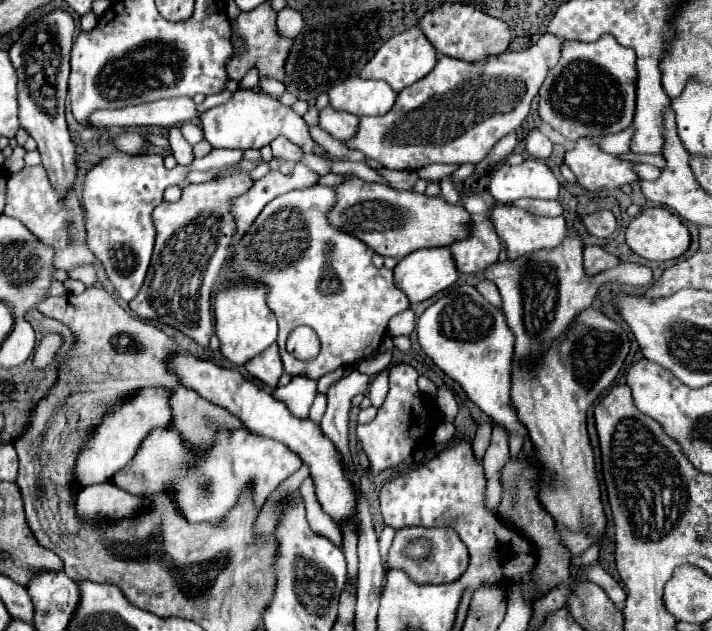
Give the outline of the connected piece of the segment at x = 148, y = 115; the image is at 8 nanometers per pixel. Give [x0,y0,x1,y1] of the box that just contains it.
[91,97,197,127]

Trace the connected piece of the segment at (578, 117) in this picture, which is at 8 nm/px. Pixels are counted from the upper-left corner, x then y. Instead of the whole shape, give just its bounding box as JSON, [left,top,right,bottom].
[539,35,637,141]

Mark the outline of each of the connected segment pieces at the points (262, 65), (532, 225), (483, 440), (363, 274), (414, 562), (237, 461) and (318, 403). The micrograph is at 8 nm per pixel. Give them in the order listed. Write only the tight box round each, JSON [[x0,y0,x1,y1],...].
[[227,1,293,83],[489,201,567,259],[473,421,491,457],[227,185,409,379],[389,527,467,583],[113,427,301,521],[309,393,327,423]]

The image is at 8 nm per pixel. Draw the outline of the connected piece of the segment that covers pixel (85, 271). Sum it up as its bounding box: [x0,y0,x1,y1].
[69,265,99,287]

